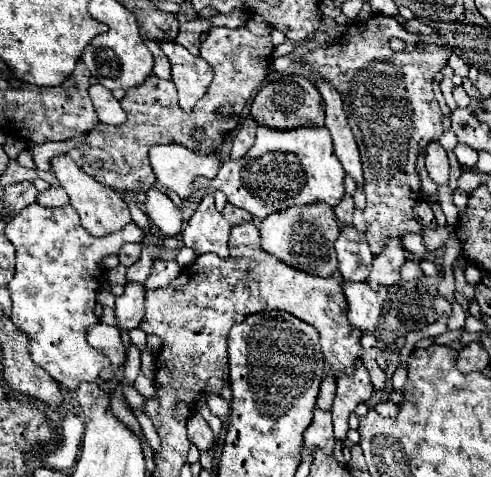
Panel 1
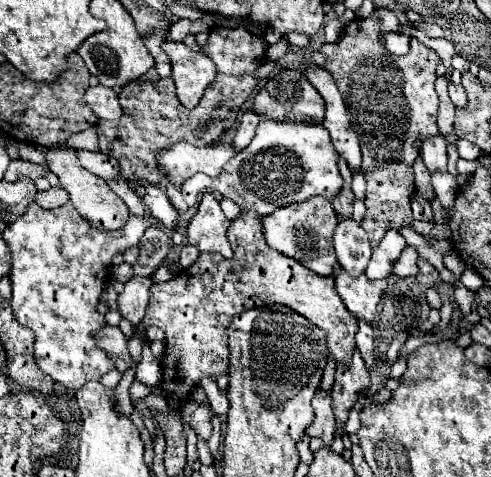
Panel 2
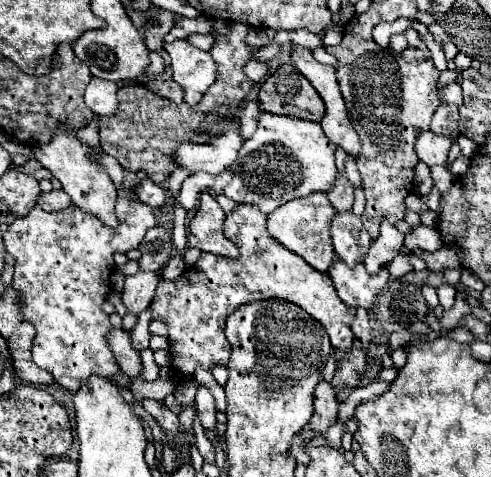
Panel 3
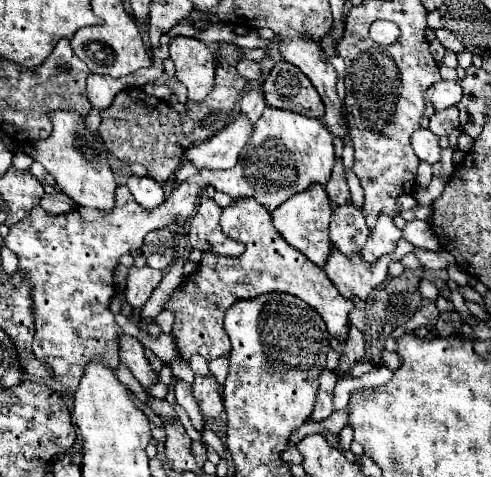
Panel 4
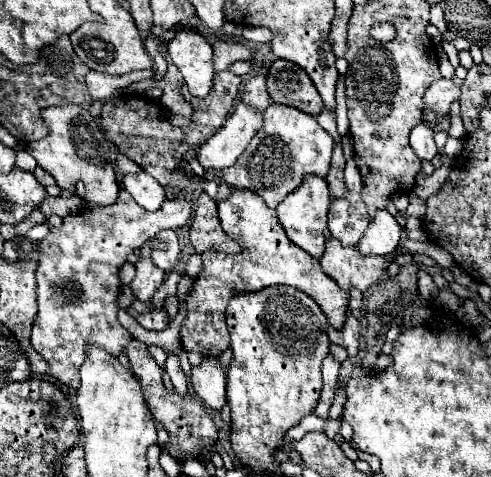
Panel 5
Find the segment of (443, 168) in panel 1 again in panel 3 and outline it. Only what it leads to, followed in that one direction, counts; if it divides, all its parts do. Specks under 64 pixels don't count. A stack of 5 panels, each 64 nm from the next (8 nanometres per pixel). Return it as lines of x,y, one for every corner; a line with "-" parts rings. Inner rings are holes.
424,130
424,132
418,132
414,146
416,146
418,158
428,166
436,166
436,164
444,166
448,160
448,150
452,142
446,136
436,136
434,132

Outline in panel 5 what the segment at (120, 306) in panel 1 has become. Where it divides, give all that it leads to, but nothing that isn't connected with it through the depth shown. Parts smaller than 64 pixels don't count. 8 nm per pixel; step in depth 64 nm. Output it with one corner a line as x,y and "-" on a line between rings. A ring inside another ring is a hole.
140,258
136,262
136,276
134,276
130,288
134,290
138,300
148,302
154,296
154,292
162,286
164,276
166,274
152,264
152,258

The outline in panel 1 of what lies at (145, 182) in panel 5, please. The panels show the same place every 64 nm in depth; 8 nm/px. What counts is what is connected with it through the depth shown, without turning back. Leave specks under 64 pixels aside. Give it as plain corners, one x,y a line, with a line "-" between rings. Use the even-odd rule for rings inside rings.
150,188
146,192
144,202
148,218
156,224
156,228
166,236
176,236
182,228
182,212
160,188

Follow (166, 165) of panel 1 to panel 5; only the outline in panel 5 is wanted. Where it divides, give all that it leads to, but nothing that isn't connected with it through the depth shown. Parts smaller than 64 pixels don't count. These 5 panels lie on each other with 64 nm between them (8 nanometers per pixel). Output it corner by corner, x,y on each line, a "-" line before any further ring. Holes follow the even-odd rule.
238,102
226,124
200,146
202,150
196,152
196,158
204,168
228,168
244,152
252,136
260,132
260,126
264,126
264,112

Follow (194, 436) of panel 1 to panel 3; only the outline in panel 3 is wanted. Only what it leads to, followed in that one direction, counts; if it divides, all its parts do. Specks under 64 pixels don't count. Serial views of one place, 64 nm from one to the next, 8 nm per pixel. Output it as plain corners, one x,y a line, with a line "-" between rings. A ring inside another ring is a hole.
198,384
198,390
196,390
196,410
198,410
198,416
202,420
204,430
214,430
216,412
218,412
216,410
216,400
204,384

